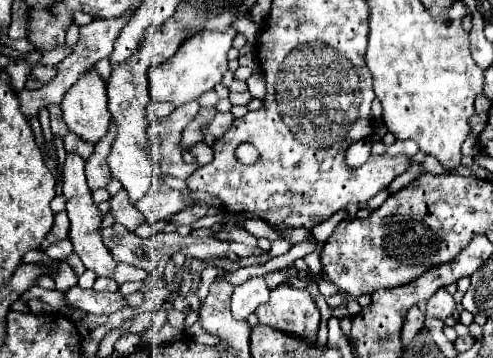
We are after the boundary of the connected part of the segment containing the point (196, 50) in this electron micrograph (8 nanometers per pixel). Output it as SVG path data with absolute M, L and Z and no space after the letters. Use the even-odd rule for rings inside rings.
M233 28L227 30L225 34L205 30L183 42L173 58L149 70L151 102L171 102L175 106L181 106L213 90L223 80L223 74L227 72L227 52L231 48L233 38L235 38Z

